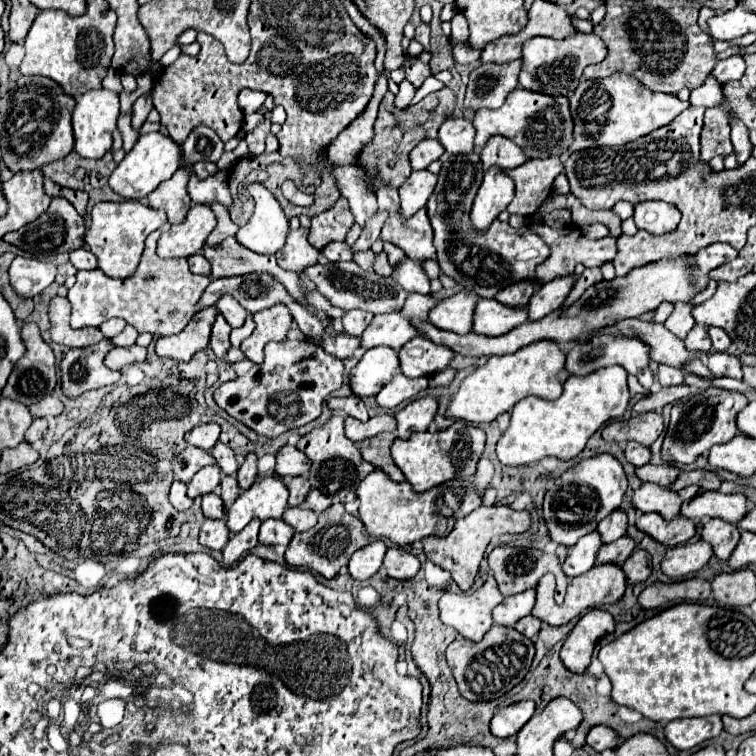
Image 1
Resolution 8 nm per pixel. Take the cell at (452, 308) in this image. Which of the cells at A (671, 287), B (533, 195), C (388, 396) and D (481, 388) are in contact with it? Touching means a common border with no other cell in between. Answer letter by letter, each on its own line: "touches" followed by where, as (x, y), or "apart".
A: touches (448, 330)
B: apart
C: apart
D: apart

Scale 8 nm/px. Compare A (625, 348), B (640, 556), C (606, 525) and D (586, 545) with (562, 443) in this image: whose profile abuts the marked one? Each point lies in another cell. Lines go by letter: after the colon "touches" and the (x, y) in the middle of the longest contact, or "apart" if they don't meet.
A: touches (602, 367)
B: apart
C: apart
D: apart

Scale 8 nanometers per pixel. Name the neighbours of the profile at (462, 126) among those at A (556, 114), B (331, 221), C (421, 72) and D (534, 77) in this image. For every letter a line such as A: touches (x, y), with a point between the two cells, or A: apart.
A: touches (474, 135)
B: apart
C: apart
D: apart

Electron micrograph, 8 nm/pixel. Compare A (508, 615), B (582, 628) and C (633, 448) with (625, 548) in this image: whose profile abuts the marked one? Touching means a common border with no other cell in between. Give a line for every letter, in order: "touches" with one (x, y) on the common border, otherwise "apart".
A: apart
B: apart
C: apart

